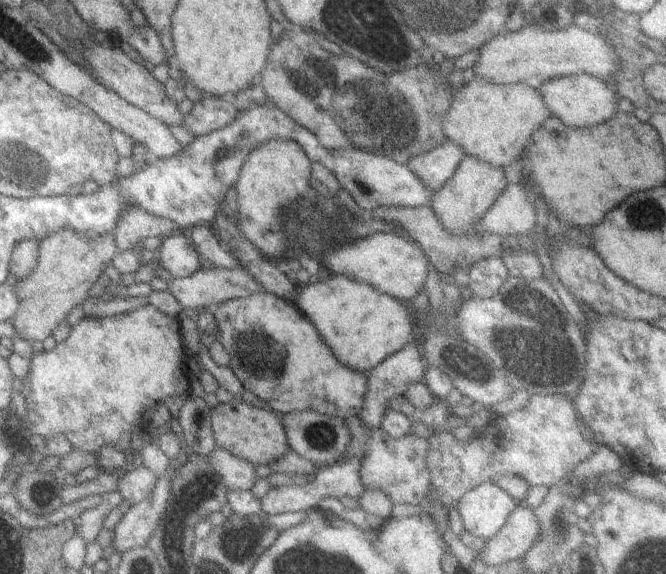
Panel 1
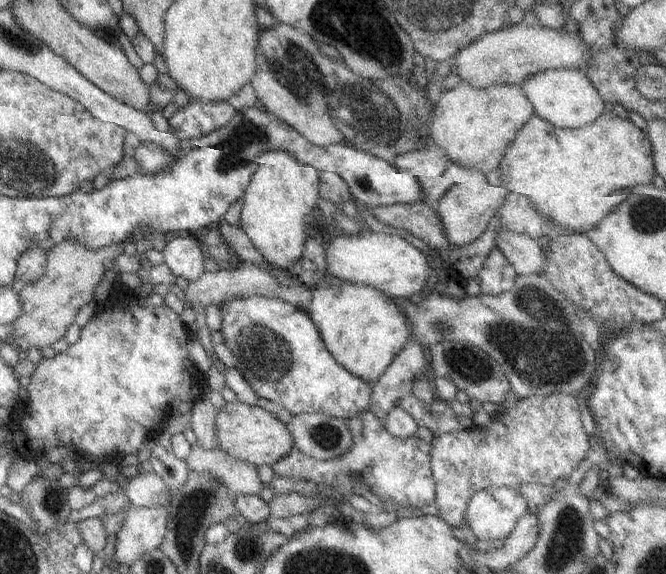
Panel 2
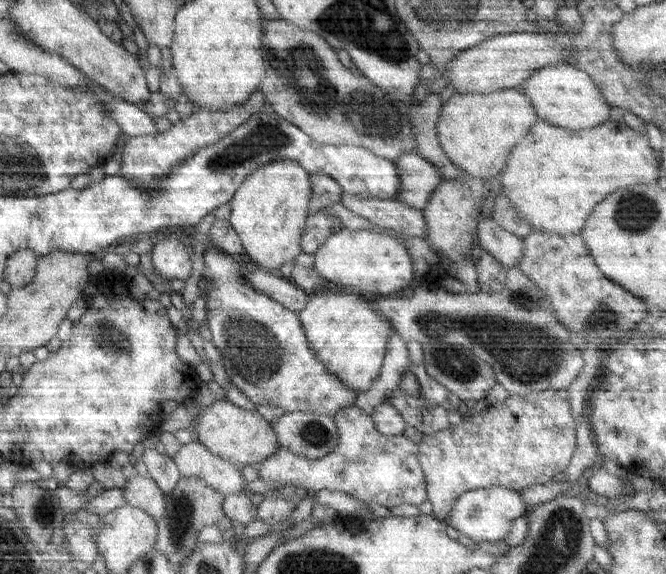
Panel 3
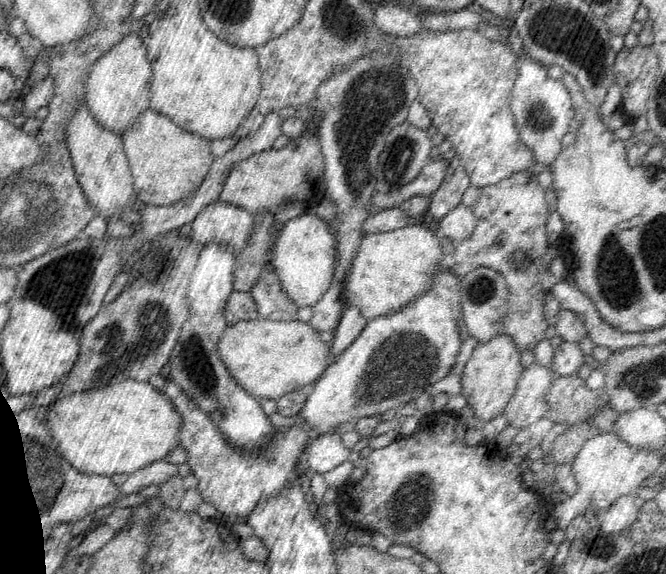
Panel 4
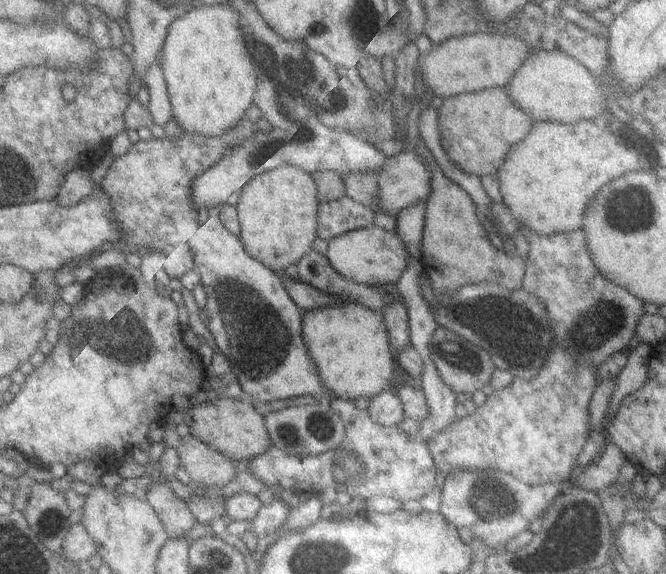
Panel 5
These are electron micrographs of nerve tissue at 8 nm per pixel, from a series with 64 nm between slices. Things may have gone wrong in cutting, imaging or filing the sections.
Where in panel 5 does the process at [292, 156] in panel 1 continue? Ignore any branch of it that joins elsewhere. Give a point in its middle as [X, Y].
[276, 209]

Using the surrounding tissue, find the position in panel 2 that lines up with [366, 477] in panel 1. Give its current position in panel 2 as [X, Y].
[375, 478]

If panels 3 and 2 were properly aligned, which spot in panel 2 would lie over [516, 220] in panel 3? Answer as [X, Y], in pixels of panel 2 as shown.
[525, 221]

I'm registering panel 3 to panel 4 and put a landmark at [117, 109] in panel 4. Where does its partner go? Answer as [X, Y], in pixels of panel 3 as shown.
[534, 92]

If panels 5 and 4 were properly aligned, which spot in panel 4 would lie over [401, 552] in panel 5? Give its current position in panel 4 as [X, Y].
[599, 197]

